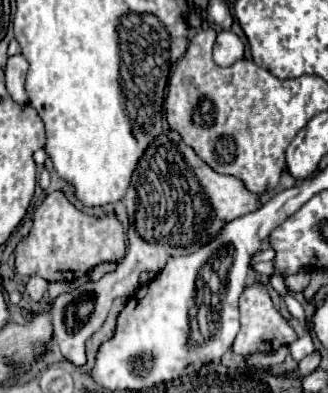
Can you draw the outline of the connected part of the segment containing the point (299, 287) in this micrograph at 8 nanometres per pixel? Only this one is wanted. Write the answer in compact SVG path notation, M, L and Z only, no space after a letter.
M303 267L303 269L299 269L297 273L287 275L287 277L285 277L285 283L287 283L287 289L289 289L289 291L303 291L303 289L309 285L309 279L311 279L311 271Z

